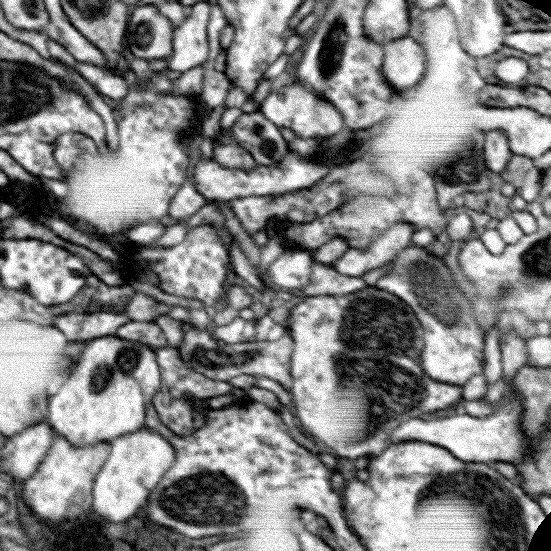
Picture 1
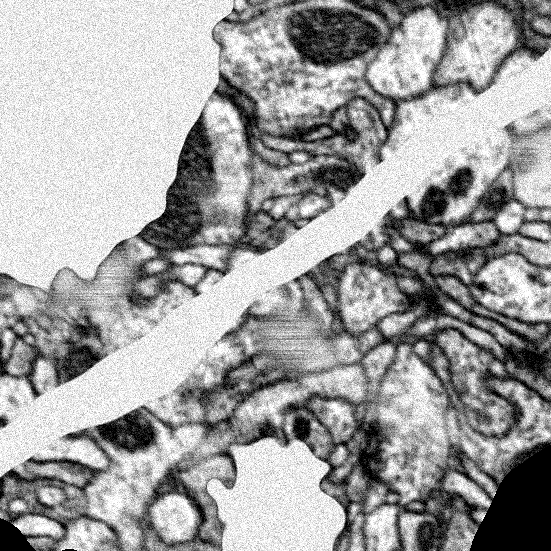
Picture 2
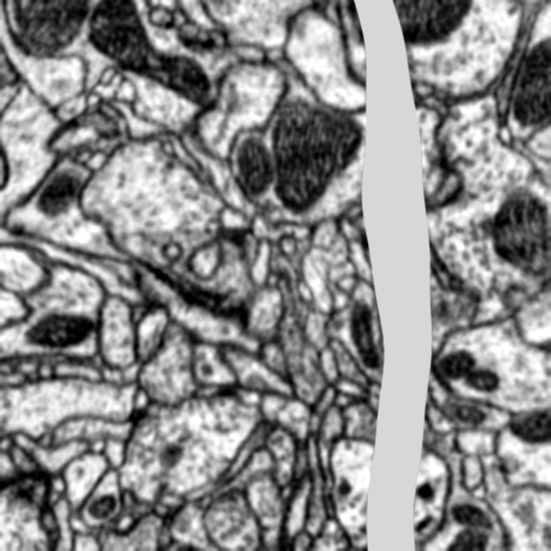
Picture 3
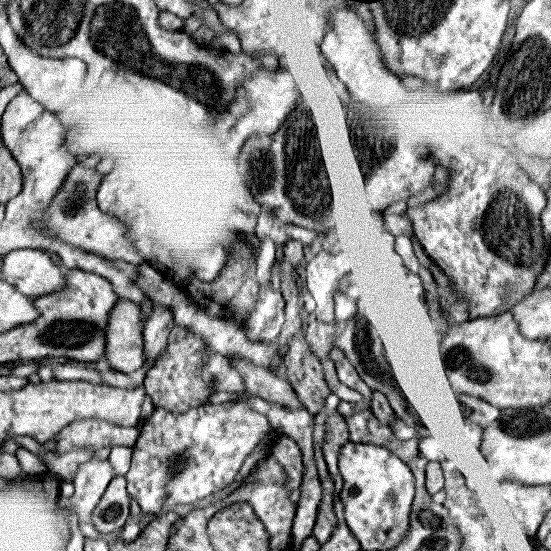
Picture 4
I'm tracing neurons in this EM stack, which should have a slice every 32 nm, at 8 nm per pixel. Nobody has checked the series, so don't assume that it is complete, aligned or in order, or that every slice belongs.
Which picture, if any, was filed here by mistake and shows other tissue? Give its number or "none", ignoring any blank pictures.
none

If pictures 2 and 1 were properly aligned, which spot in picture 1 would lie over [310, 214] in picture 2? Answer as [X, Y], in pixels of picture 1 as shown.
[230, 322]

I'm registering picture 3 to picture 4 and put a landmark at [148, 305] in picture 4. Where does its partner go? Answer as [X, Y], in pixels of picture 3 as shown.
[141, 302]

